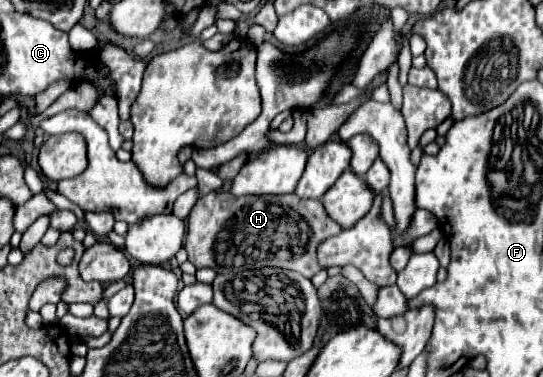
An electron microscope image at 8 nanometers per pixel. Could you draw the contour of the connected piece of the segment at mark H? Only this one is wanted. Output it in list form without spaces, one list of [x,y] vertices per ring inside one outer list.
[[[227,192],[221,194],[207,194],[197,200],[189,214],[187,224],[187,238],[185,238],[185,250],[189,254],[189,262],[195,268],[213,268],[219,274],[227,272],[241,272],[241,270],[253,270],[253,268],[285,268],[295,270],[303,274],[305,278],[313,278],[319,272],[319,264],[315,258],[315,248],[321,240],[339,234],[343,228],[325,214],[325,208],[319,200],[301,200],[297,194],[283,194],[283,196],[243,196],[233,198]]]

